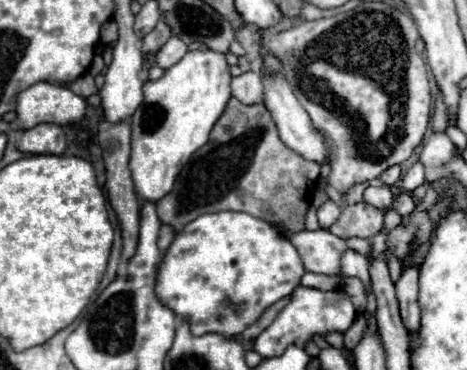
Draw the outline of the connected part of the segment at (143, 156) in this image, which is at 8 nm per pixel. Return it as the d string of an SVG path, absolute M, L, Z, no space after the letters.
M188 51L162 79L144 83L144 103L132 115L130 173L140 199L158 203L166 197L192 153L208 143L210 131L230 99L230 73L222 53Z

